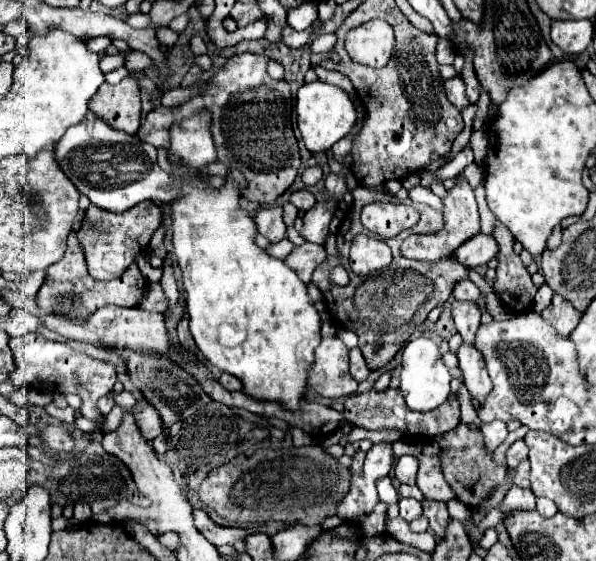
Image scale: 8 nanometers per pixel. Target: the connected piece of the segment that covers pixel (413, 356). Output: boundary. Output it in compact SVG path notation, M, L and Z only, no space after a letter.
M417 337L409 341L407 347L403 349L403 371L401 371L401 385L399 385L407 407L415 411L431 411L439 407L441 403L447 401L451 393L449 383L451 383L451 375L449 375L449 369L441 361L437 343L429 337Z

